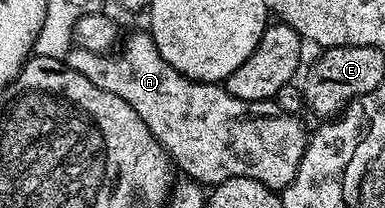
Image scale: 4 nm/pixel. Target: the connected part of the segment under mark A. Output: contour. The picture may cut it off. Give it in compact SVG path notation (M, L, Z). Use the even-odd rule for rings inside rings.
M151 32L132 33L129 37L127 34L122 47L110 53L72 47L66 60L78 75L86 75L94 87L126 99L185 178L204 187L215 187L231 177L249 177L277 191L294 179L310 136L310 129L299 121L301 118L279 107L273 108L273 113L267 113L264 107L257 108L260 110L255 113L255 108L248 107L245 113L224 117L223 84L192 81L174 71L162 59Z

